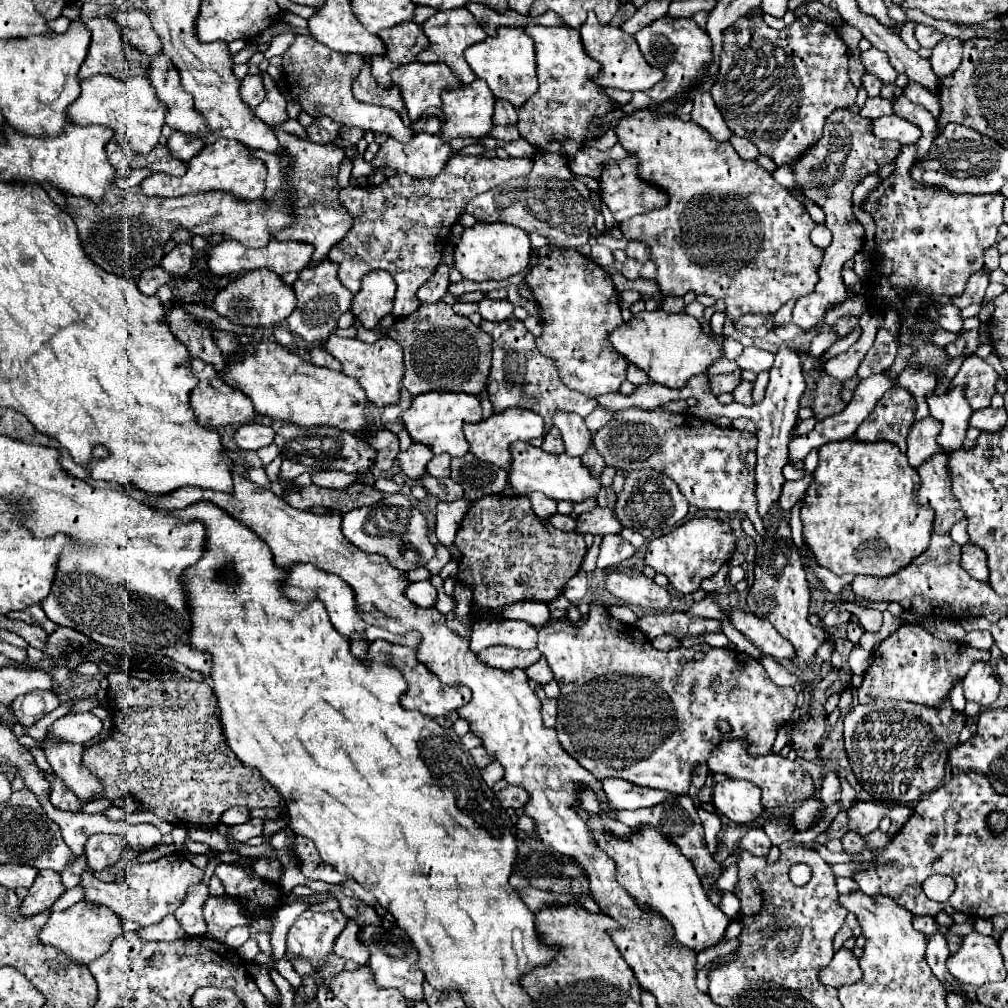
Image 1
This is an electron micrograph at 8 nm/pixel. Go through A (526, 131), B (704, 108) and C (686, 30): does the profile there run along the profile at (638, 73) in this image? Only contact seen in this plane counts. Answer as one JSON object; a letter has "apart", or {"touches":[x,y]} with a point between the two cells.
{"A":{"touches":[592,59]},"B":"apart","C":{"touches":[648,64]}}

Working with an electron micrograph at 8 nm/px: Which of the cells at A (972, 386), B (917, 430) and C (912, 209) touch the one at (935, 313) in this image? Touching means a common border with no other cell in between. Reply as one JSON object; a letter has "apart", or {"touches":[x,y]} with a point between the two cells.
{"A":"apart","B":"apart","C":{"touches":[931,320]}}

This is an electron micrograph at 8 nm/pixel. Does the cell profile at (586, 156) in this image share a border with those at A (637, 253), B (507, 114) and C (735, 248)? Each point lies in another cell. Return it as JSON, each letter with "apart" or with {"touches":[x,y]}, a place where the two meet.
{"A":"apart","B":"apart","C":{"touches":[621,147]}}

